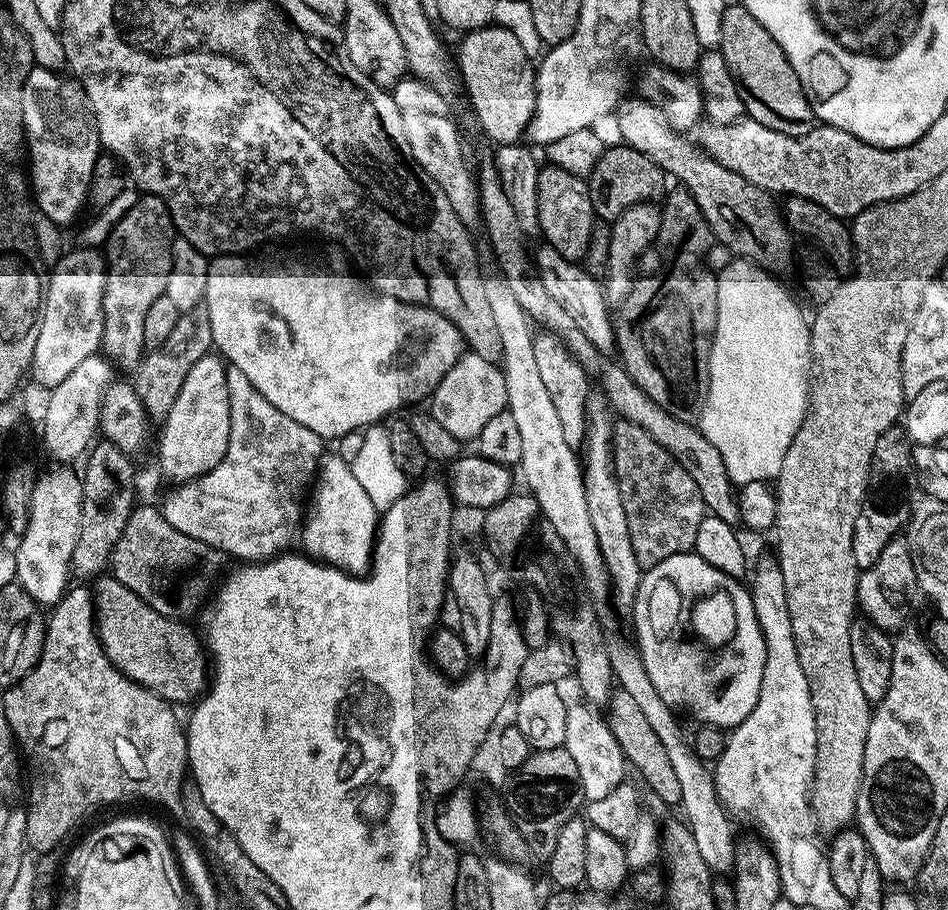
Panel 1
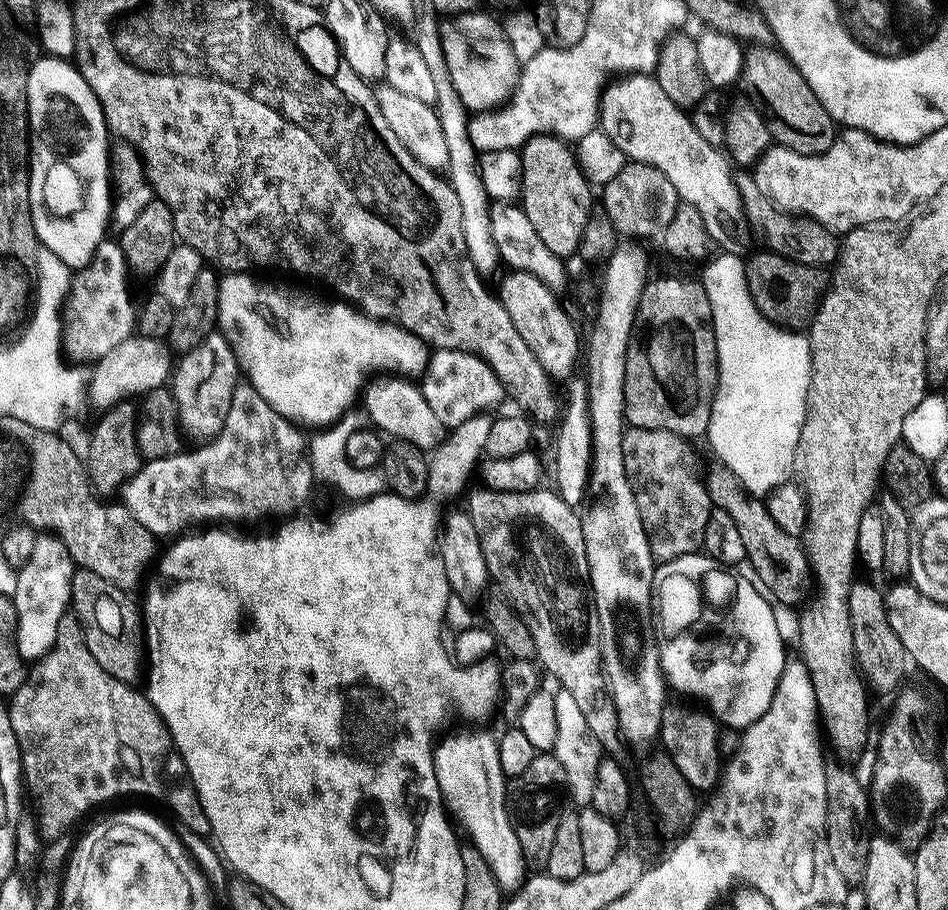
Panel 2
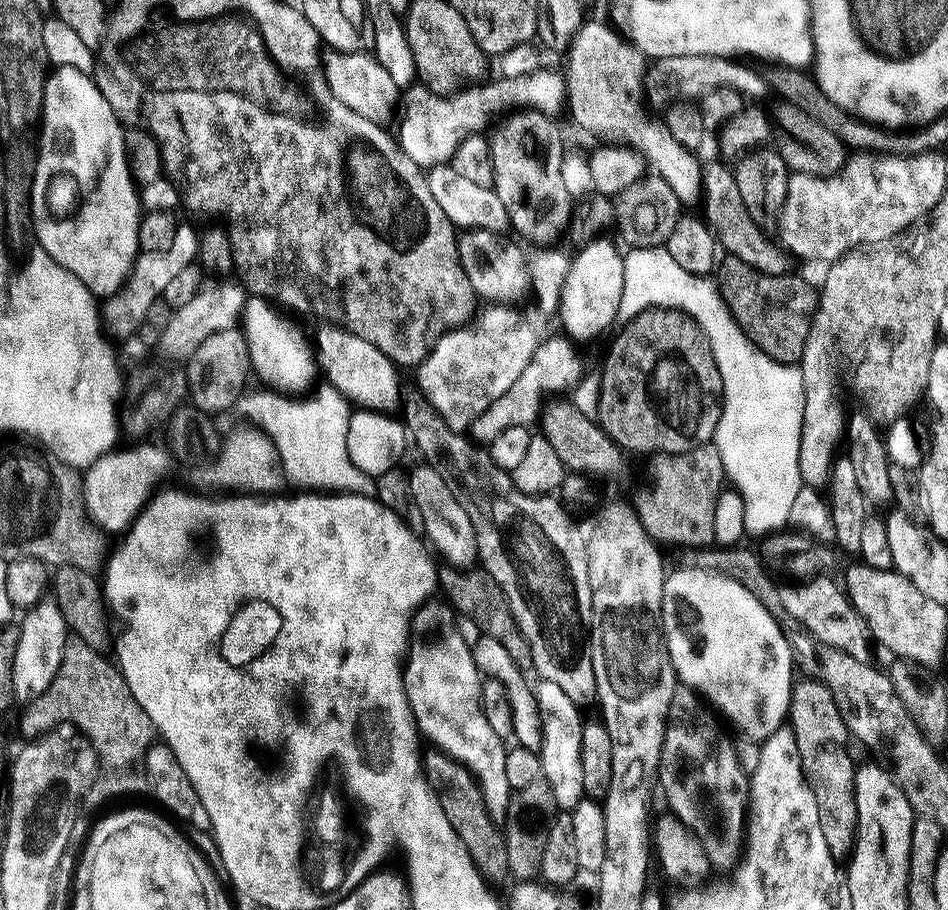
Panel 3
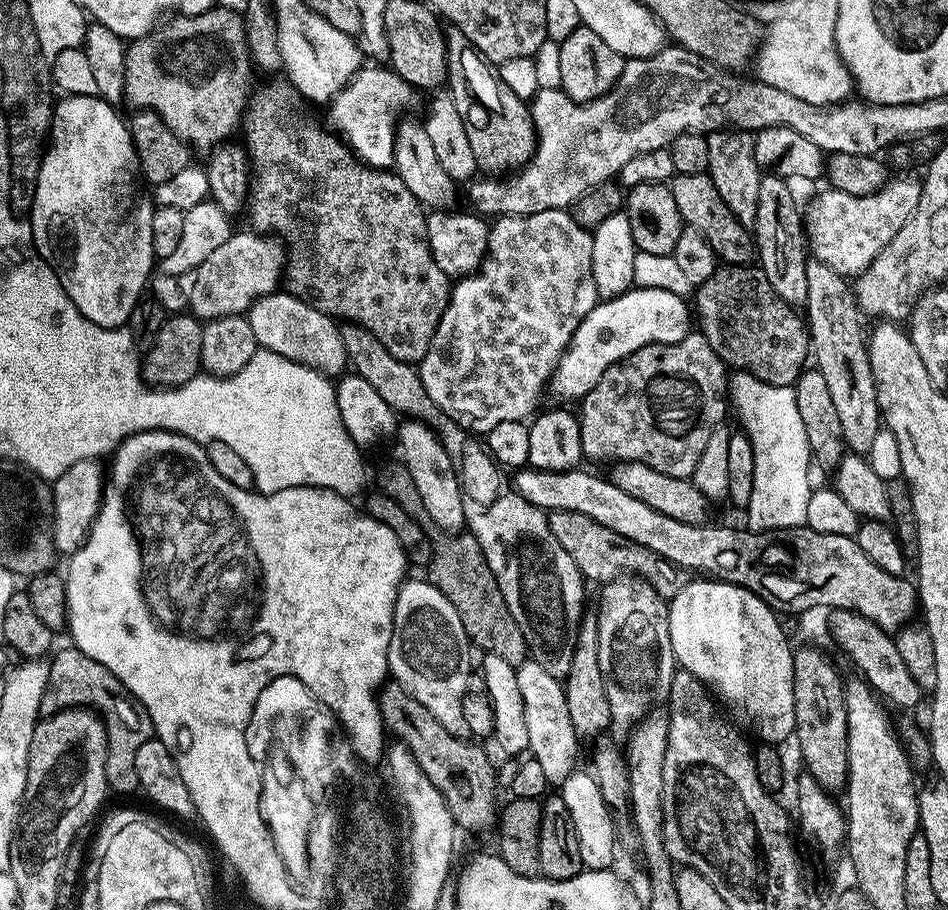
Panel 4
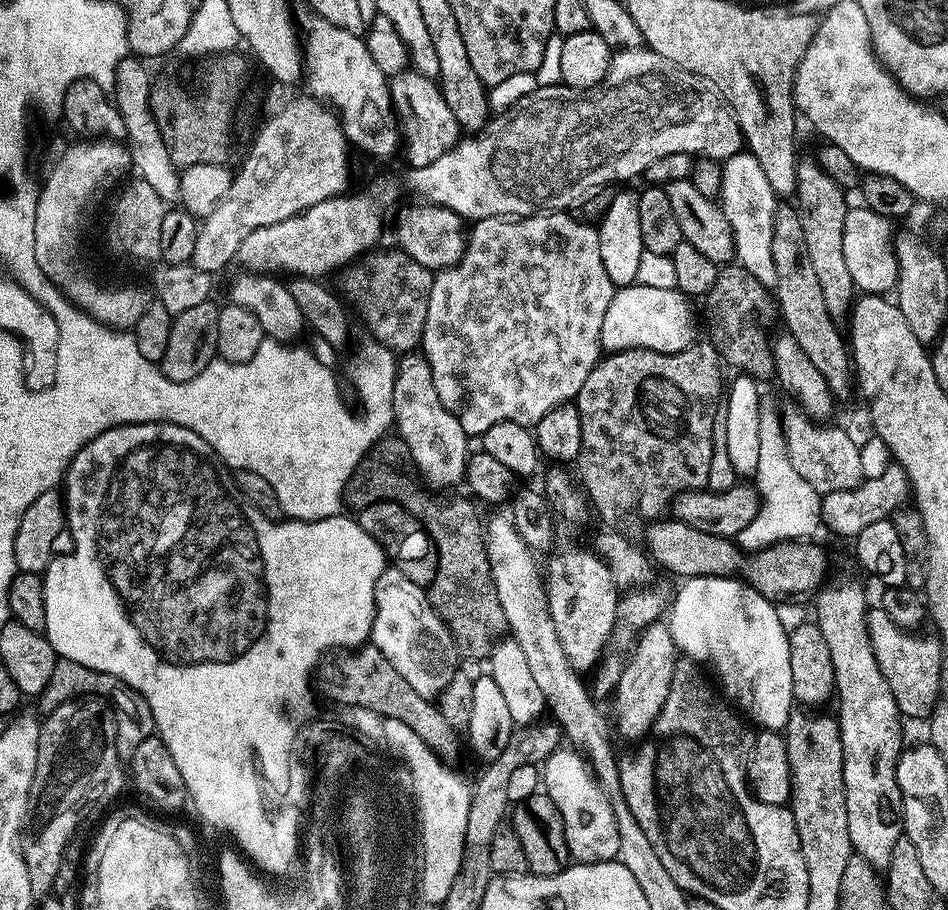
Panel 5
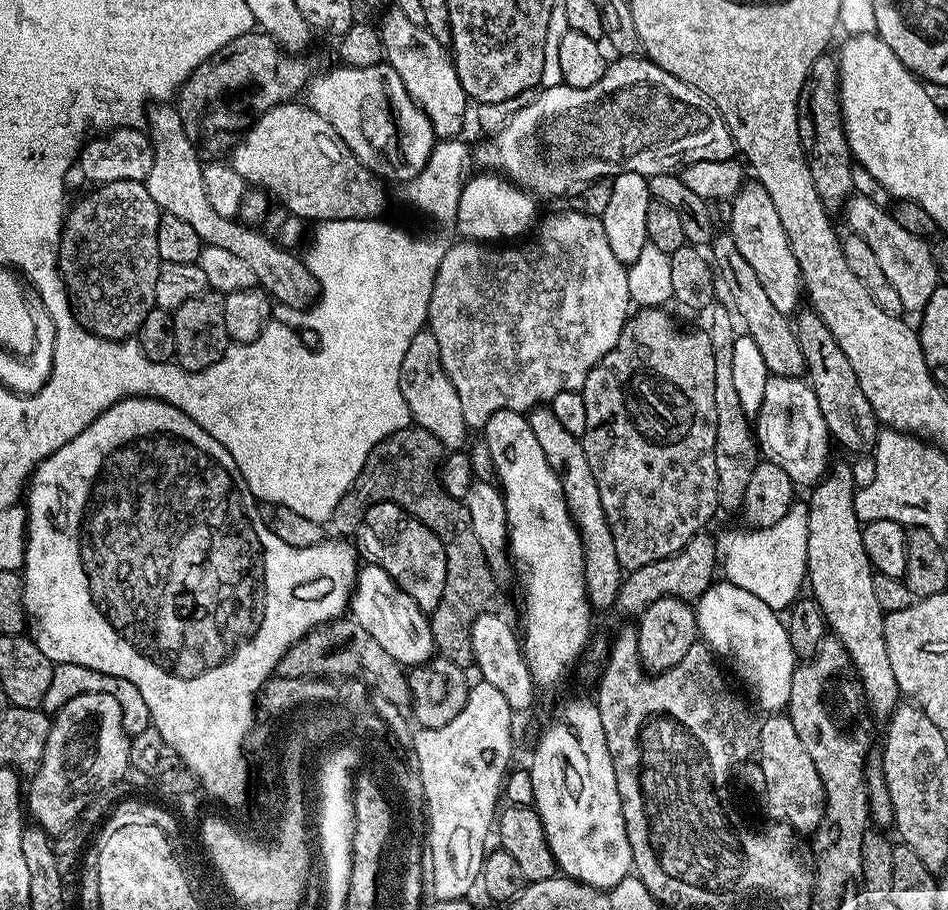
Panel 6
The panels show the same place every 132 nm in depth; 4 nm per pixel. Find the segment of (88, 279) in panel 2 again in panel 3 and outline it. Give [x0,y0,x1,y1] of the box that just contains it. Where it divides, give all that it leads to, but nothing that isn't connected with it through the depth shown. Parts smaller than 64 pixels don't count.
[102,222,200,336]

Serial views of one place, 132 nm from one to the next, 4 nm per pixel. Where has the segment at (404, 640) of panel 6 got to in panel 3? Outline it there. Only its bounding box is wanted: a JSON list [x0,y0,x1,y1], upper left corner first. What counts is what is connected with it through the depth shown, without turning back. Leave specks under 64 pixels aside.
[402,602,510,814]

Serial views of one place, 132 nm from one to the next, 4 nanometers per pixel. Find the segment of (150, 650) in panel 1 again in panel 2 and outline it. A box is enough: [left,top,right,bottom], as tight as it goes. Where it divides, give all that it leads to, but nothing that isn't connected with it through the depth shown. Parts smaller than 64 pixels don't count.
[72,568,142,681]

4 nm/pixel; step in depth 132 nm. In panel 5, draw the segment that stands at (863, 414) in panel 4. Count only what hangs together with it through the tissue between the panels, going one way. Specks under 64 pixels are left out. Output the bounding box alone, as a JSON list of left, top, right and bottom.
[794,158,858,322]

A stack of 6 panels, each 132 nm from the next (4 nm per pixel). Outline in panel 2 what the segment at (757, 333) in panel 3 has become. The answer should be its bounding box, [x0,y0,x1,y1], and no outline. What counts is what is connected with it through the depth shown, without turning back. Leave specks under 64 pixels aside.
[744,251,827,332]

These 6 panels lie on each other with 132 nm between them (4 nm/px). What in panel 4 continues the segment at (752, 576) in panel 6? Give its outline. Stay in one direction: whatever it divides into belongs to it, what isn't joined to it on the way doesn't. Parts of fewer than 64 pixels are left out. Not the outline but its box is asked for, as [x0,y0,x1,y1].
[730,371,814,532]

